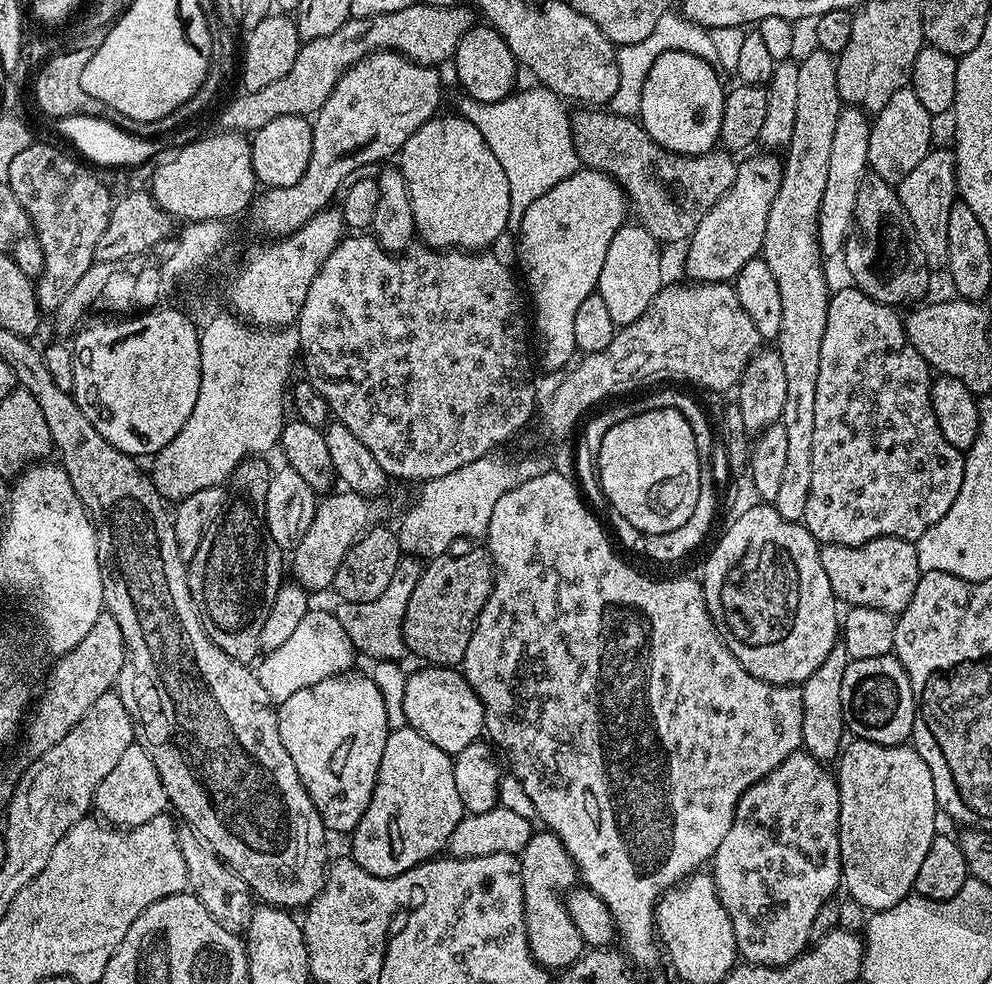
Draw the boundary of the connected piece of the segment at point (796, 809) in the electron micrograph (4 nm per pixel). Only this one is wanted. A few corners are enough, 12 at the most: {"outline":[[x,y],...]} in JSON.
{"outline":[[750,786],[710,875],[737,953],[786,966],[841,887],[840,786]]}

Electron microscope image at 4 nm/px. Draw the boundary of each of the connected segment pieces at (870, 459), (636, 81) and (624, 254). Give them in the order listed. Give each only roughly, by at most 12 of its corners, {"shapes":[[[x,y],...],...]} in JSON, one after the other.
{"shapes":[[[828,298],[802,523],[915,542],[965,453],[901,313]],[[670,10],[619,45],[611,111],[635,117],[650,66],[670,50],[719,62],[709,29]],[[635,222],[610,241],[596,292],[618,326],[662,287],[660,241]]]}

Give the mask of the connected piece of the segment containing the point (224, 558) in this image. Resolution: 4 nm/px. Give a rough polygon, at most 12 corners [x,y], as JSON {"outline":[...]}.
{"outline":[[247,458],[187,561],[218,650],[261,655],[285,579],[264,521],[272,477]]}

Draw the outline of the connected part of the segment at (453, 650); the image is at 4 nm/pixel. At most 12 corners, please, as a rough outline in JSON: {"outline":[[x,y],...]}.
{"outline":[[483,551],[434,556],[407,603],[407,651],[460,666],[494,575]]}

